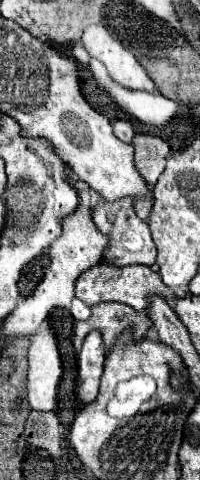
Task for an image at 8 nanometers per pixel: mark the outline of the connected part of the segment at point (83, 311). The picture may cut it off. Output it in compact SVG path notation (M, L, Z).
M80 299L72 301L72 309L70 311L72 311L72 315L74 315L76 321L86 321L90 317L90 307L86 303L82 303Z

